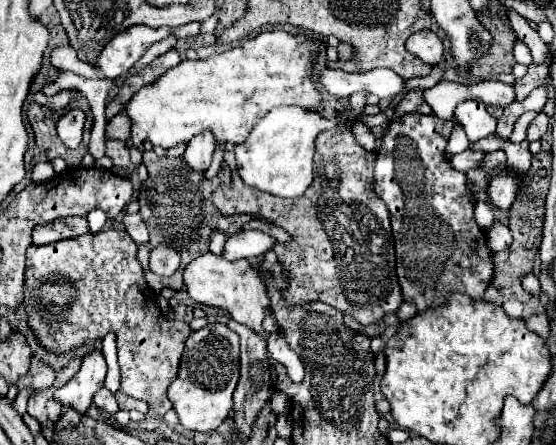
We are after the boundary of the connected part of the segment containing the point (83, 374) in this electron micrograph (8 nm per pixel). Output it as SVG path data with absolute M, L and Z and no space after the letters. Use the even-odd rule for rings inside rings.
M99 349L85 355L81 369L55 391L55 397L63 405L75 407L81 415L87 413L87 407L91 405L93 395L103 387L105 381L105 357Z

